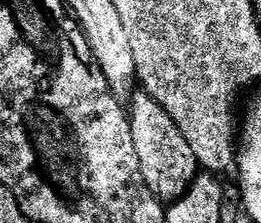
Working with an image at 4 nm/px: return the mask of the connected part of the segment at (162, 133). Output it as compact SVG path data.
M137 90L132 93L130 119L134 150L138 154L138 166L142 170L142 178L146 178L146 186L161 202L182 198L198 175L198 165L194 150L190 150L190 142L182 138L182 130L178 130L174 118L170 118L170 114L162 110L160 103L149 92Z

